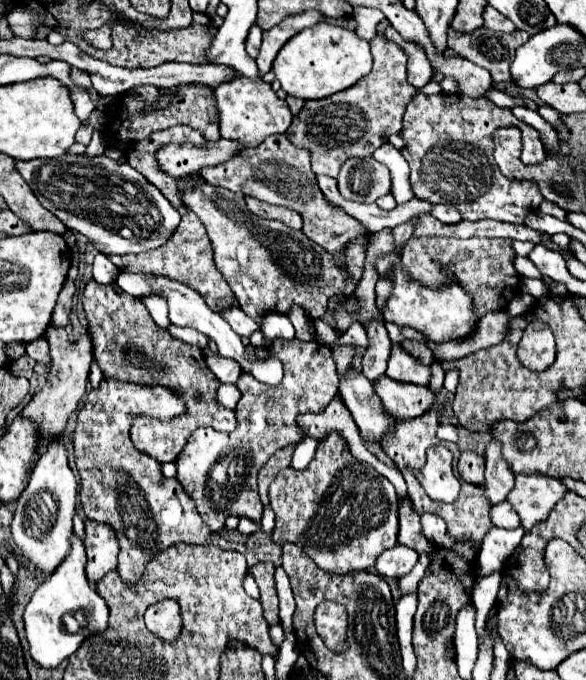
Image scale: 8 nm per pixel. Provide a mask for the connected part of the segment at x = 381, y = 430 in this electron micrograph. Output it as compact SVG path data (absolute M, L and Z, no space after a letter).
M353 365L339 381L339 395L351 411L361 435L367 439L379 443L381 435L385 435L385 427L393 427L395 421L381 411L381 401L373 395L373 383L363 373L357 373Z

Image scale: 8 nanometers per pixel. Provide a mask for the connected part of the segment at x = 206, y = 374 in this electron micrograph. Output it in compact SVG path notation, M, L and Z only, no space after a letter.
M89 281L81 295L81 301L89 321L93 355L105 377L141 385L163 385L169 389L173 387L173 391L179 393L185 401L185 413L175 417L175 445L135 445L135 449L151 455L161 463L171 463L177 459L189 435L197 427L213 425L213 429L227 433L237 427L235 413L217 401L217 389L221 381L207 369L203 351L195 347L193 357L191 345L169 335L167 331L161 331L141 299L133 299L131 295L125 295L125 291L117 291L115 285L105 287Z

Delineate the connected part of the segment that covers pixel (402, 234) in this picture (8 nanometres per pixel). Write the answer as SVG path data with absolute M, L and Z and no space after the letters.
M413 217L413 219L409 219L407 223L403 223L403 225L399 225L399 227L395 227L393 229L393 233L395 233L395 253L397 255L401 255L401 249L403 249L403 245L405 245L405 241L413 235L413 229L417 227L417 219Z

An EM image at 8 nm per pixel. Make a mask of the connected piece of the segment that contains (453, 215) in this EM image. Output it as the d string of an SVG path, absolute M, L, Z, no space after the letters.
M433 205L431 213L443 223L457 223L457 221L461 221L461 213L455 207L451 207L451 205Z

